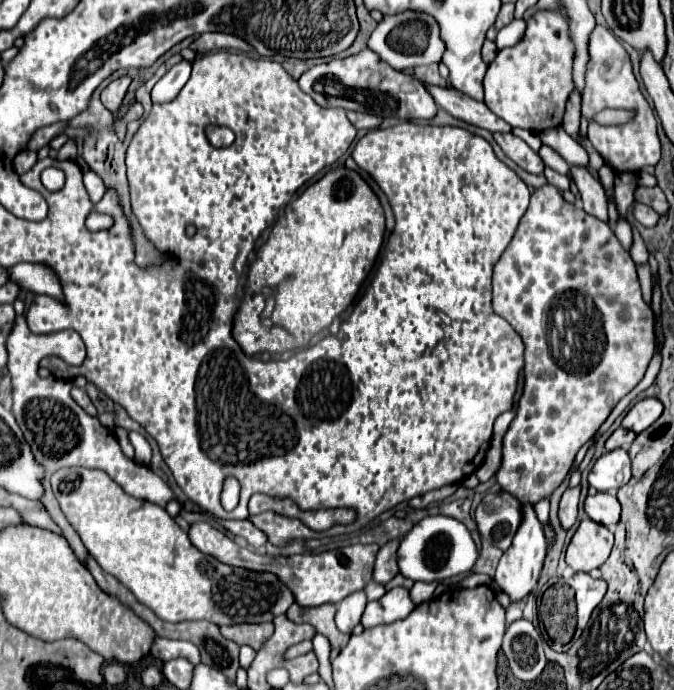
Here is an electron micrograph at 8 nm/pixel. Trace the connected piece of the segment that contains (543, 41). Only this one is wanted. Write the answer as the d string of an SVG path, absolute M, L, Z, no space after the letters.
M538 11L528 21L524 39L514 47L498 51L496 59L488 65L484 77L484 103L510 127L528 129L534 133L556 127L562 123L564 105L570 91L574 89L572 59L574 45L568 37L568 23L564 13Z

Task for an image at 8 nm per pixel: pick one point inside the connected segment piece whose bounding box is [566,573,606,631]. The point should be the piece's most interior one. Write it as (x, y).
(589, 591)

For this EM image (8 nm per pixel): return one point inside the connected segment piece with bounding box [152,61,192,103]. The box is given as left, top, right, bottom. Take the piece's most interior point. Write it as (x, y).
(169, 86)

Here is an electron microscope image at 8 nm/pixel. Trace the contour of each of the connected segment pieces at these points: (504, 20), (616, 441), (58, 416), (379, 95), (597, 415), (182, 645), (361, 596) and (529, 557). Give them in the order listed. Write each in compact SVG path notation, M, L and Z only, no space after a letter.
M504 3L504 5L502 5L502 9L500 9L500 13L498 13L496 23L494 23L494 25L490 27L490 31L488 31L488 39L490 39L490 41L494 41L496 33L498 33L504 25L508 25L512 19L514 19L514 5L512 5L512 3Z
M620 427L620 429L616 429L616 431L608 437L608 441L606 441L606 451L618 449L618 447L628 447L628 445L634 441L634 437L636 437L636 433Z
M16 317L16 325L8 337L8 371L12 377L14 387L14 407L12 413L32 447L32 453L40 465L46 467L46 473L52 475L62 467L90 467L106 471L128 495L152 501L156 505L166 507L174 493L170 487L146 465L152 459L152 447L144 435L132 431L130 443L136 451L134 459L128 459L116 437L96 419L90 417L72 397L72 381L58 381L58 379L42 379L36 373L36 362L45 356L56 355L66 362L83 362L86 357L85 345L78 333L72 331L58 331L50 335L34 335L26 327L24 317Z
M364 49L346 59L332 59L328 63L320 63L308 69L300 77L300 89L322 107L342 107L348 111L374 113L382 119L432 119L438 109L430 93L424 89L424 85L420 85L414 75L392 69L388 63L380 61L380 57L370 49Z
M554 185L536 189L518 231L494 267L494 311L524 337L524 395L504 437L498 485L520 503L538 503L568 475L580 447L594 437L616 403L644 377L654 353L654 315L644 303L636 265L614 231L600 219L564 201Z
M156 637L154 645L152 645L152 655L168 661L168 659L176 659L176 657L188 657L194 661L194 665L200 663L200 653L198 649L188 643L188 641L172 641L172 639L160 639Z
M364 591L352 593L352 597L344 597L344 601L336 603L336 627L342 633L352 633L352 629L360 623L366 603L368 599Z
M522 505L522 523L520 523L520 529L514 535L514 541L512 541L510 549L504 551L504 555L502 555L500 563L498 563L496 575L494 575L494 581L502 587L504 593L510 595L512 601L522 599L524 595L528 595L534 589L534 585L538 581L538 575L542 571L546 549L548 549L546 537L544 537L544 531L542 531L542 523L536 517L534 505Z

